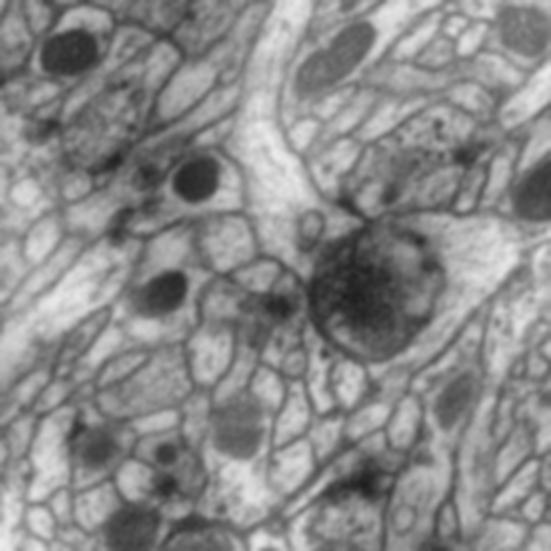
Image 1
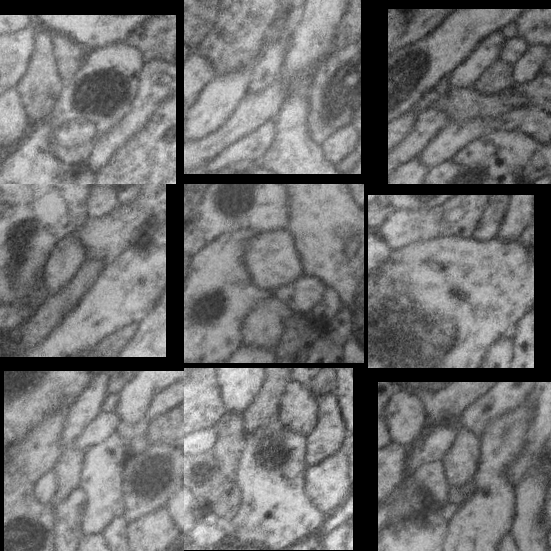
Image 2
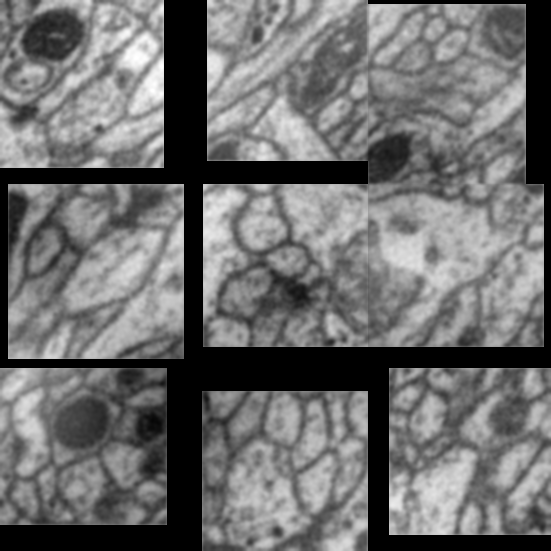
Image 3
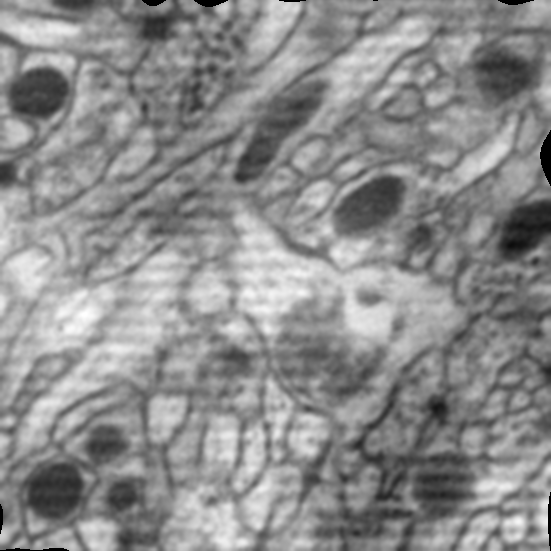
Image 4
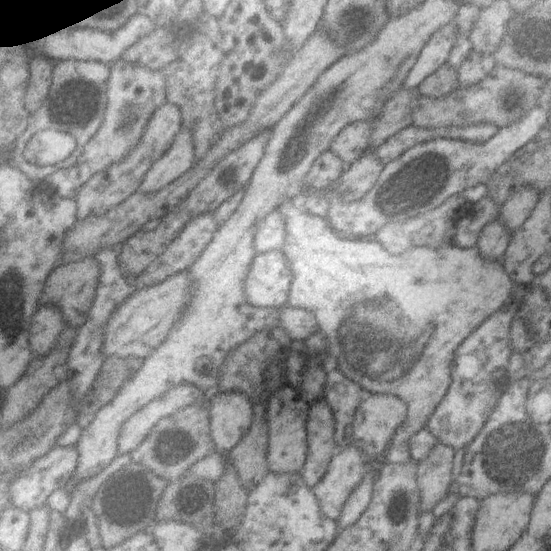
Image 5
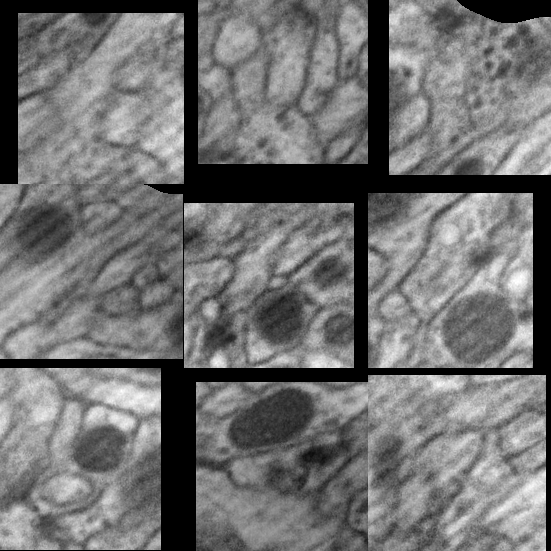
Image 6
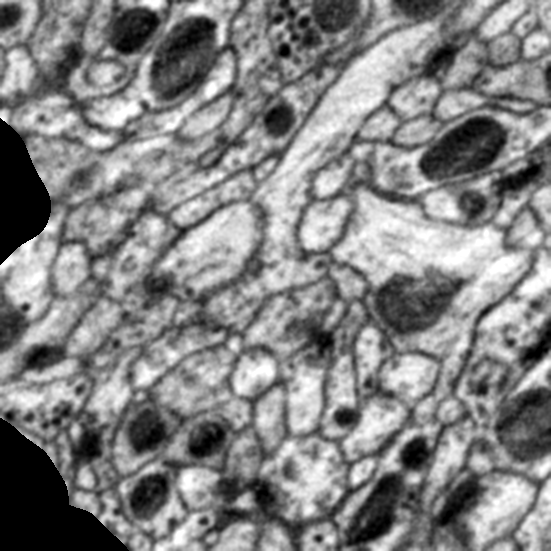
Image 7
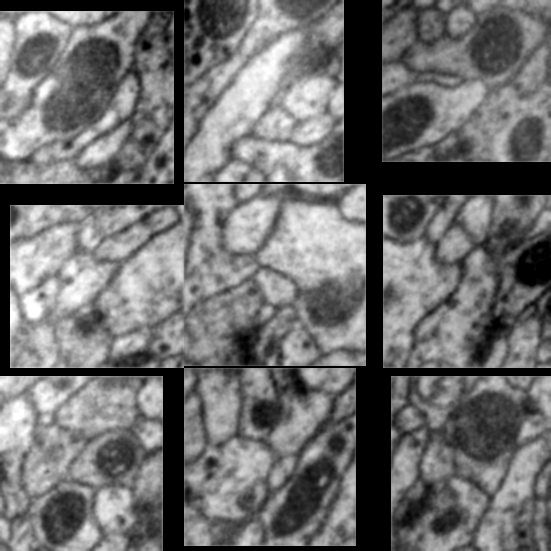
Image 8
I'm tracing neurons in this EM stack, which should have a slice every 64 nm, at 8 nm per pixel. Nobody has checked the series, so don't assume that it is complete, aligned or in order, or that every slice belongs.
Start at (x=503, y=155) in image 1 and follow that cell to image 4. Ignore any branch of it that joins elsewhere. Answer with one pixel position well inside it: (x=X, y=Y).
(x=444, y=265)

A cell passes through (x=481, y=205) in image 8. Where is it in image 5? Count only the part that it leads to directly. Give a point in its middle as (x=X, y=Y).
(x=510, y=216)

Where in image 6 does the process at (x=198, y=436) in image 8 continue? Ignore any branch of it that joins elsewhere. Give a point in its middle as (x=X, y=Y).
(x=248, y=80)

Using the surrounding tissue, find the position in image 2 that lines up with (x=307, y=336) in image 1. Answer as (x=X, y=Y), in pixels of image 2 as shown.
(x=348, y=350)

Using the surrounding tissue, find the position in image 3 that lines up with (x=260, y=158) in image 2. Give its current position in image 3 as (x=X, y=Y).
(x=250, y=124)

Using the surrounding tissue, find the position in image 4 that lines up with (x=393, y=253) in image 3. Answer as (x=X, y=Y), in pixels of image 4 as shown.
(x=359, y=321)

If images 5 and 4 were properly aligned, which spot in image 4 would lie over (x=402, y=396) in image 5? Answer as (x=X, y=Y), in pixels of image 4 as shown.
(x=339, y=415)

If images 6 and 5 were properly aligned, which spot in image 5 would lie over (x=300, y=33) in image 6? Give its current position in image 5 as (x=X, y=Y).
(x=292, y=408)

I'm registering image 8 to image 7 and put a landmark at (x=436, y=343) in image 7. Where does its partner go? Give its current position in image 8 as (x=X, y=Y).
(x=361, y=340)

